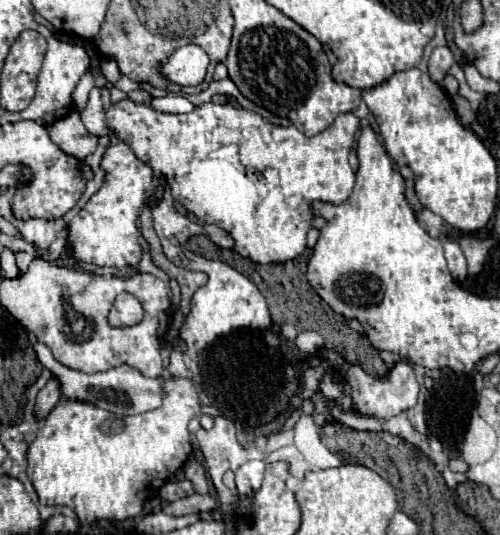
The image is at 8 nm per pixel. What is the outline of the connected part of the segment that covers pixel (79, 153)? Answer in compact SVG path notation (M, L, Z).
M70 112L68 116L56 120L48 126L48 134L52 142L68 156L74 156L76 160L86 158L96 150L96 138L90 136L80 120L78 112Z

